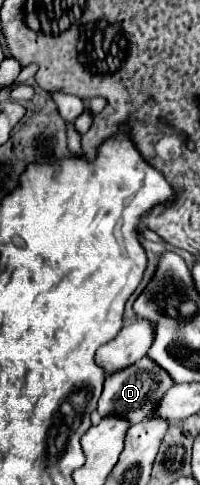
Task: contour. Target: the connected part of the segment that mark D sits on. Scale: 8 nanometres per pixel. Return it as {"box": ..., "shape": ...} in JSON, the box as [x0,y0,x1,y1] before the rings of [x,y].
{"box":[98,357,174,423],"shape":[[[144,357],[138,363],[130,365],[128,369],[122,369],[122,371],[114,373],[112,377],[106,377],[104,391],[98,401],[98,411],[100,411],[100,415],[116,413],[116,415],[126,417],[132,423],[140,423],[152,415],[160,397],[166,393],[166,389],[172,387],[172,383],[174,381],[170,379],[170,375],[162,367],[158,367],[148,357]]]}

